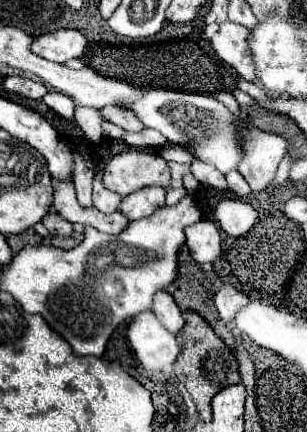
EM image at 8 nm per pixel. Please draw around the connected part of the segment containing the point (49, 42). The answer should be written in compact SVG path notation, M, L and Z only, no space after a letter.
M61 28L57 32L41 34L33 40L31 50L45 60L65 64L67 60L81 58L87 50L87 38L79 30Z

